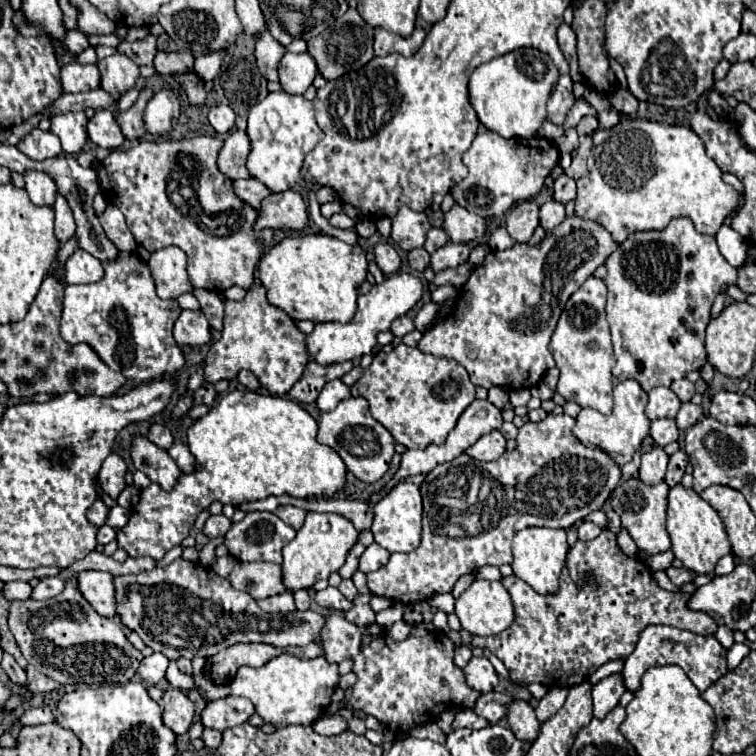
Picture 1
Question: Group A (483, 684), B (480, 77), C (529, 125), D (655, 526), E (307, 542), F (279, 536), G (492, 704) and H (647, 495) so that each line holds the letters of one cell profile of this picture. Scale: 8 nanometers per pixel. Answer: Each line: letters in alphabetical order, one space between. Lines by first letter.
A
B C
D H
E
F
G

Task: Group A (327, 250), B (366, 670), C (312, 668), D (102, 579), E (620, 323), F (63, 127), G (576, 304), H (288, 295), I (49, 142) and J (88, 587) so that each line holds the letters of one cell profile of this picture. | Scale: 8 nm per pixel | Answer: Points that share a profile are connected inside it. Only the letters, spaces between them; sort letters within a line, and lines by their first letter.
A H
B
C
D J
E
F
G
I

